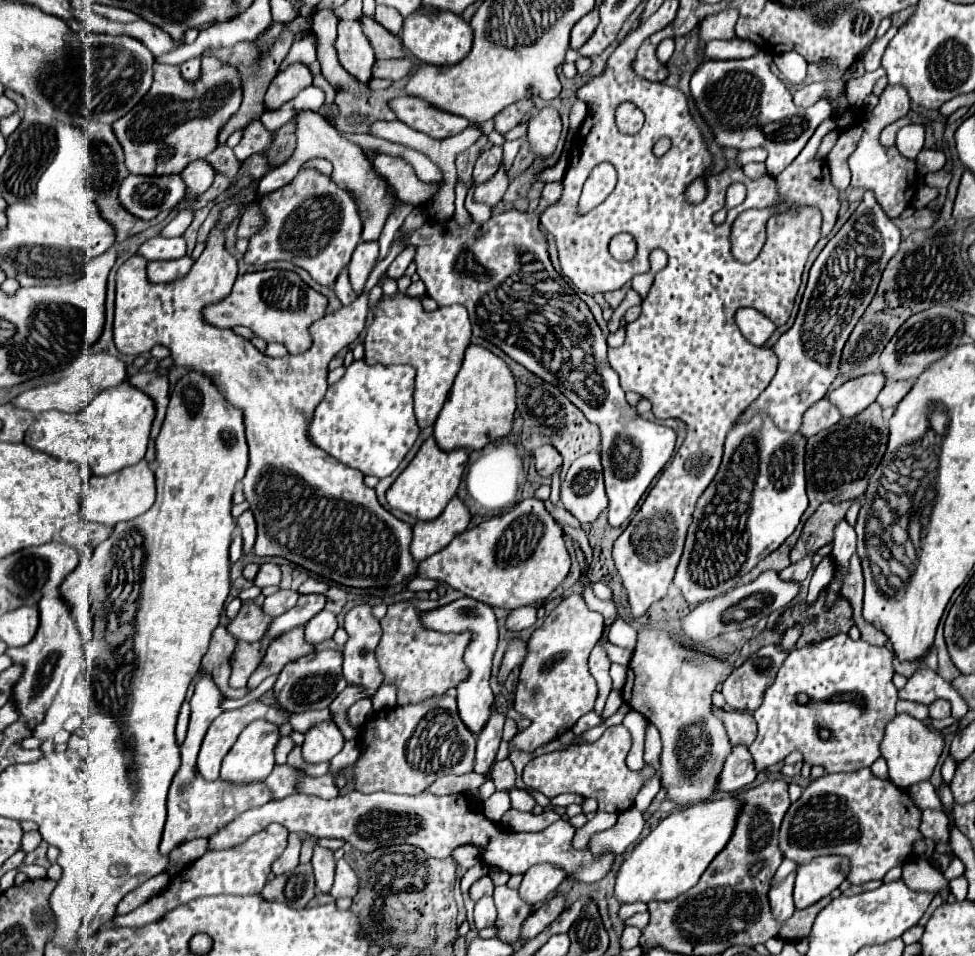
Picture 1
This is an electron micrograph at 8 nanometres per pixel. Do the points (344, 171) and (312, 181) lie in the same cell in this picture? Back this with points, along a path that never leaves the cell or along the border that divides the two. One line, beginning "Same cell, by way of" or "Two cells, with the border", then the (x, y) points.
Two cells, with the border (333, 176), (334, 182), (352, 193), (356, 204), (358, 204), (358, 210), (363, 220), (362, 242)

